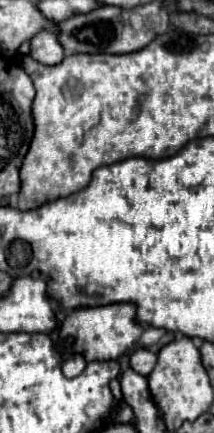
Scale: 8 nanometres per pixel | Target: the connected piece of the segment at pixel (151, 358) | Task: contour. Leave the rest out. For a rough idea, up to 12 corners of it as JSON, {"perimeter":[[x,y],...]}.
{"perimeter":[[136,348],[130,356],[130,368],[148,376],[156,366],[156,354]]}

